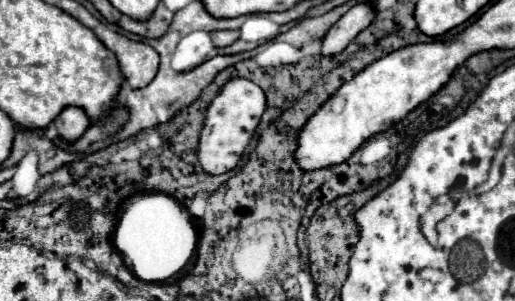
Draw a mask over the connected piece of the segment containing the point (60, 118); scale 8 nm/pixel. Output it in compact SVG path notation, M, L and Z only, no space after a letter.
M66 106L58 116L56 116L56 130L64 140L76 140L80 138L86 128L90 126L90 120L86 112L78 106Z

